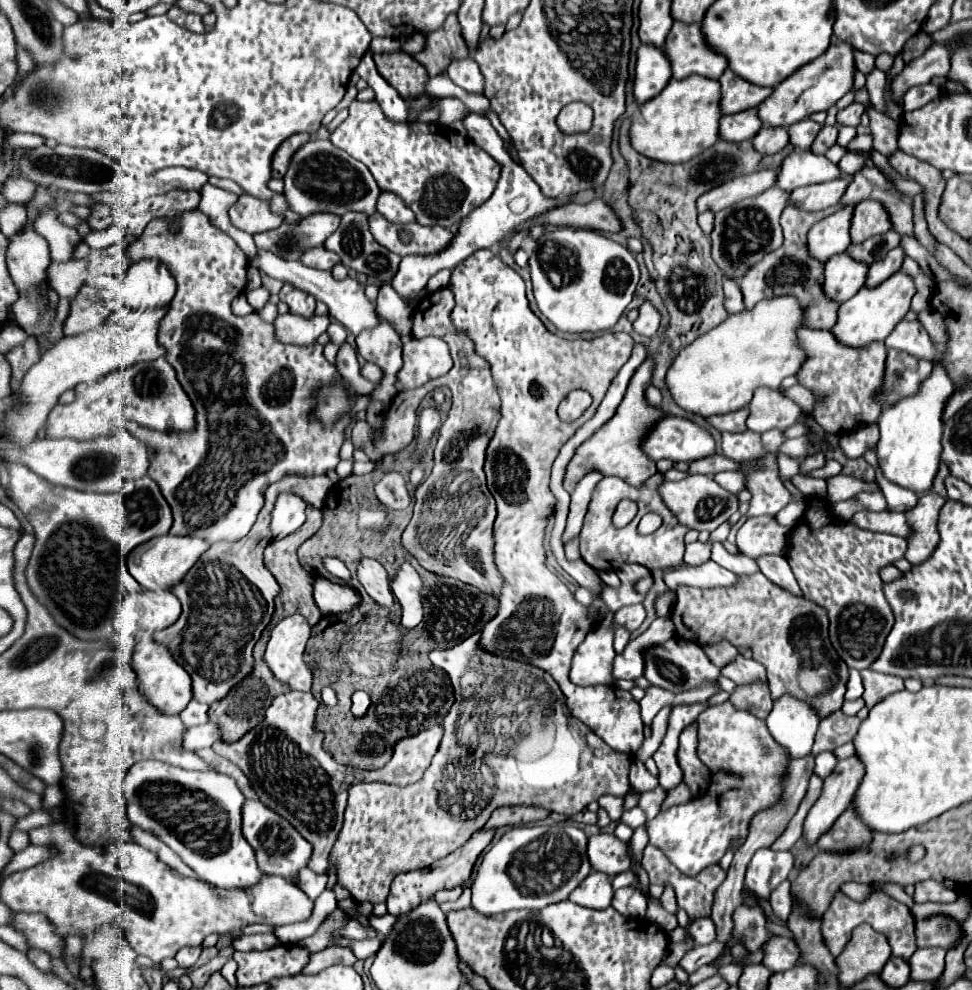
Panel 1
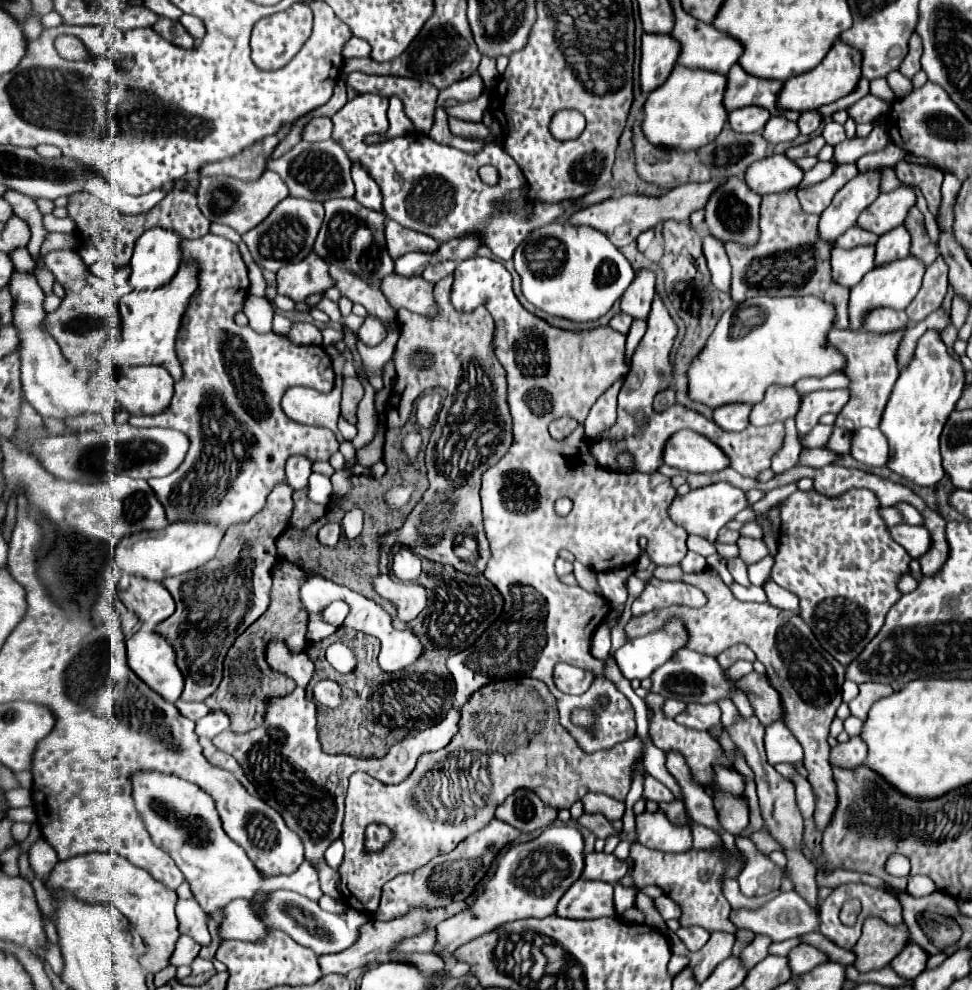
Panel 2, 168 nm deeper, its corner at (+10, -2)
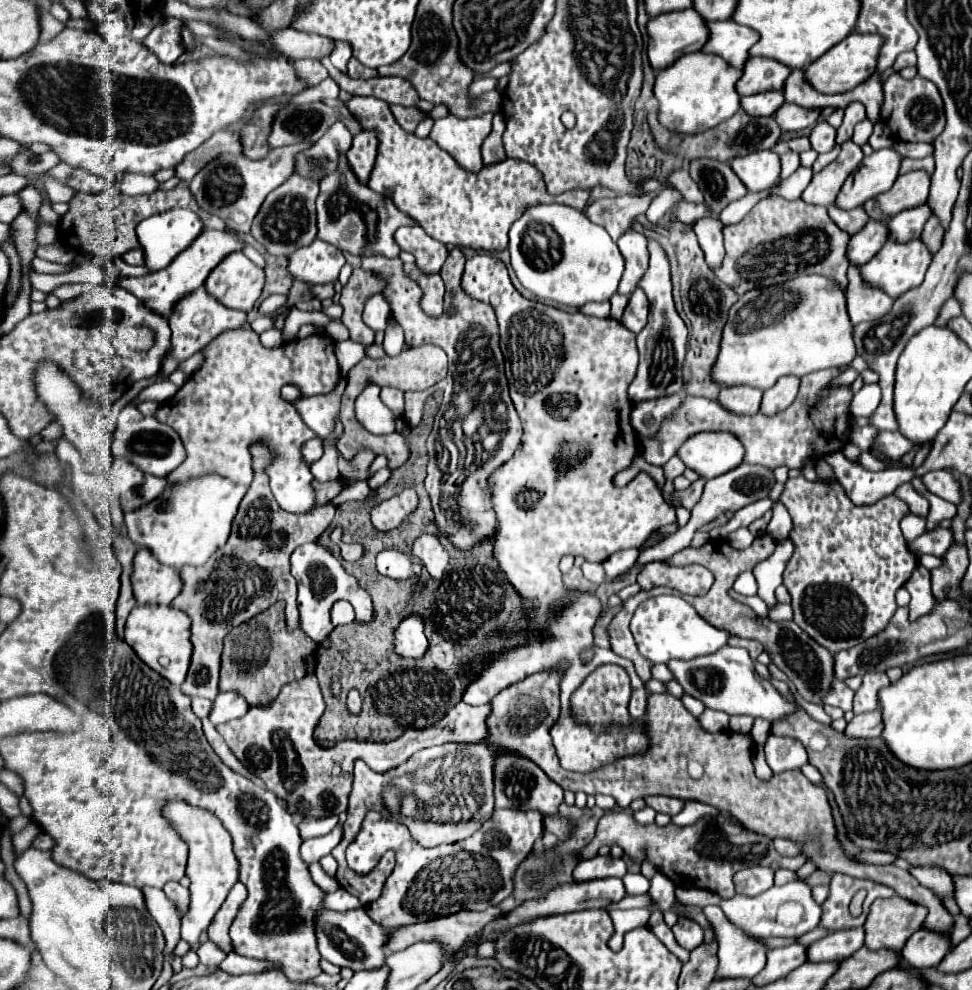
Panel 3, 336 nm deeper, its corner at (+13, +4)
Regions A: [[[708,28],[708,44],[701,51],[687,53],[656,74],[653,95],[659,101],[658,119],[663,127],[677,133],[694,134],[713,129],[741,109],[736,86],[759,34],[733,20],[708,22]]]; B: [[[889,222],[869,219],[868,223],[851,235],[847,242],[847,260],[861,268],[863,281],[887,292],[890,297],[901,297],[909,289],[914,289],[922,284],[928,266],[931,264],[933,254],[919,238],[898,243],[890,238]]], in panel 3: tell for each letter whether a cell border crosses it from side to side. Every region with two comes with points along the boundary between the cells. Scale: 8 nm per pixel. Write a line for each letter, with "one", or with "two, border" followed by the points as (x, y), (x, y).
A: two, border (701, 51), (719, 54), (736, 68), (742, 70)
B: two, border (889, 237), (875, 253), (861, 268)

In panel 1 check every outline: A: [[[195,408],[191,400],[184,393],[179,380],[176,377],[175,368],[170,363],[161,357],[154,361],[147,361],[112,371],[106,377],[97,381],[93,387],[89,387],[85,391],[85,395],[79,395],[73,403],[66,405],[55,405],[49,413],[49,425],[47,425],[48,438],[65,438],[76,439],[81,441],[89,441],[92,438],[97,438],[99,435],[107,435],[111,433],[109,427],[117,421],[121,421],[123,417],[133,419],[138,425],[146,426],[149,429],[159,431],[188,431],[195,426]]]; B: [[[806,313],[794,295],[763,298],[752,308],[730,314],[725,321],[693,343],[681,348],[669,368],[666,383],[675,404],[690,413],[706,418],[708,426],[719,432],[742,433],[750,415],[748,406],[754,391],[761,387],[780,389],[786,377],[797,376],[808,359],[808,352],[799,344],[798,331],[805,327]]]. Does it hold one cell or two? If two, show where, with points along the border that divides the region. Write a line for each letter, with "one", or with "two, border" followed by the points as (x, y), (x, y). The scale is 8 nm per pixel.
A: one
B: two, border (747, 407), (742, 406), (735, 410), (713, 414), (706, 418)

